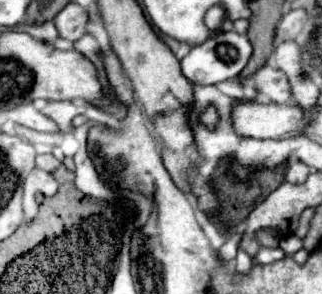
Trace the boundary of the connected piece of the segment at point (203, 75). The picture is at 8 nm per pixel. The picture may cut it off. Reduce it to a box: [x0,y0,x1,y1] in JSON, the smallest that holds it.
[181,31,251,85]

